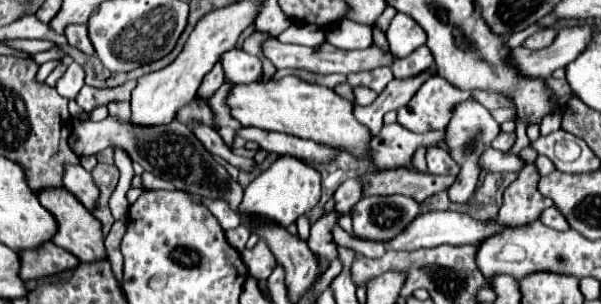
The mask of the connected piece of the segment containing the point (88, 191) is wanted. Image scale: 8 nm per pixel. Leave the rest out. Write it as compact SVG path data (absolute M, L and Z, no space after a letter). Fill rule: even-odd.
M67 165L67 169L63 171L63 187L71 191L87 209L93 209L99 197L91 173L85 171L81 165Z

